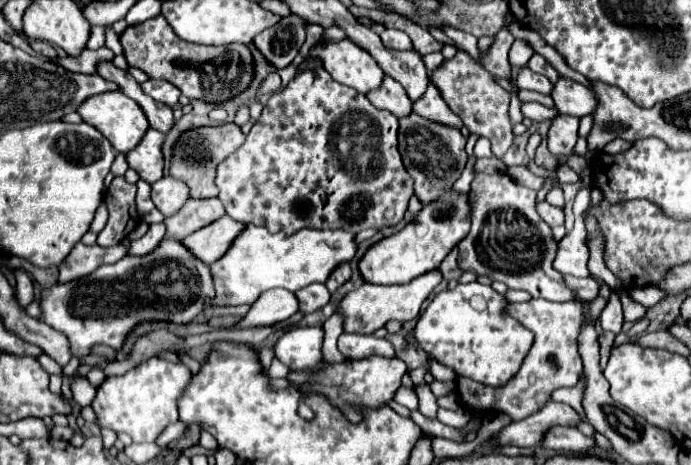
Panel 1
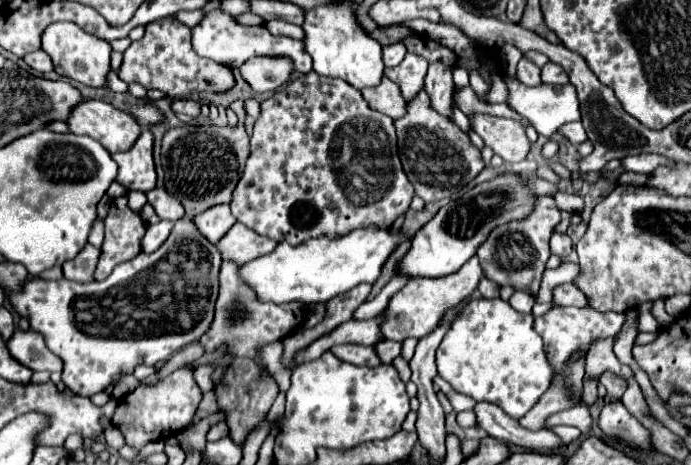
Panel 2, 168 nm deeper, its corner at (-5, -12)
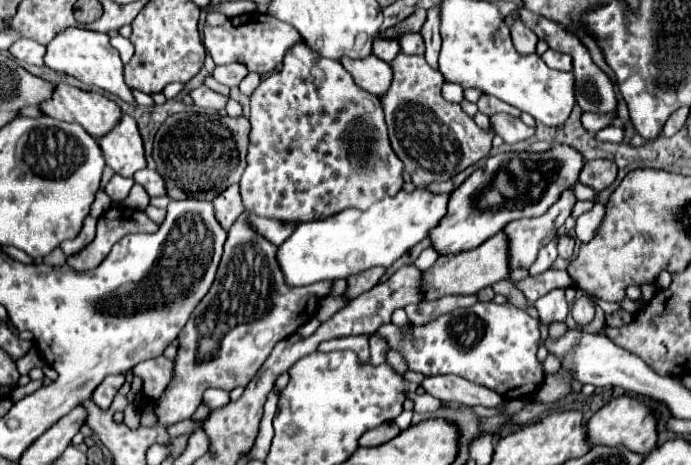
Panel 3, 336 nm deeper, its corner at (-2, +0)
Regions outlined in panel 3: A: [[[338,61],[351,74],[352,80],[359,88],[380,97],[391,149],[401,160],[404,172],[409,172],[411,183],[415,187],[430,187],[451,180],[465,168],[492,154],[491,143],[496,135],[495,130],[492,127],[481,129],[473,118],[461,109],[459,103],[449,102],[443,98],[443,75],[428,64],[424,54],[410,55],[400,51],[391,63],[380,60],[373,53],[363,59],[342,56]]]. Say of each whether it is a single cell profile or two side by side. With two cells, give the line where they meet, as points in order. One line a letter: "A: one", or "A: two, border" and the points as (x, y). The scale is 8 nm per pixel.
A: two, border (390, 63), (391, 81), (380, 97)

